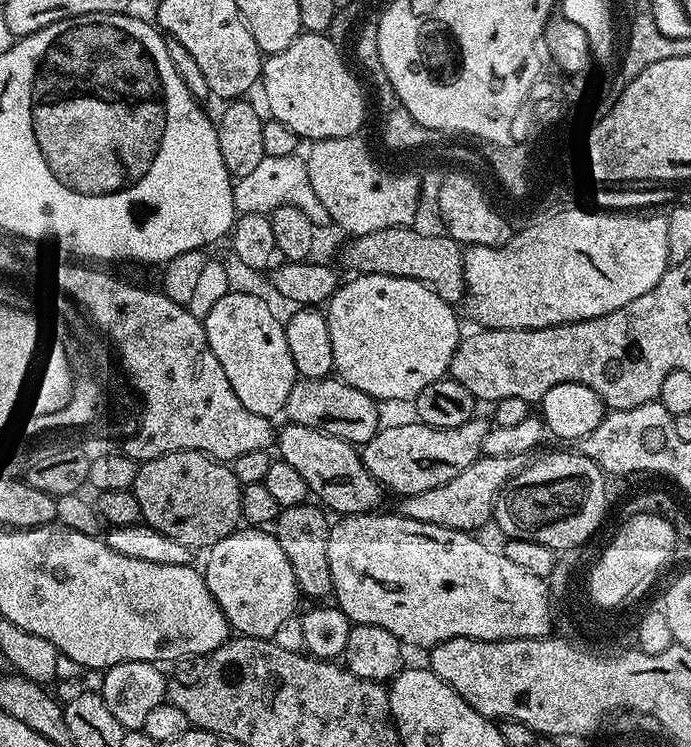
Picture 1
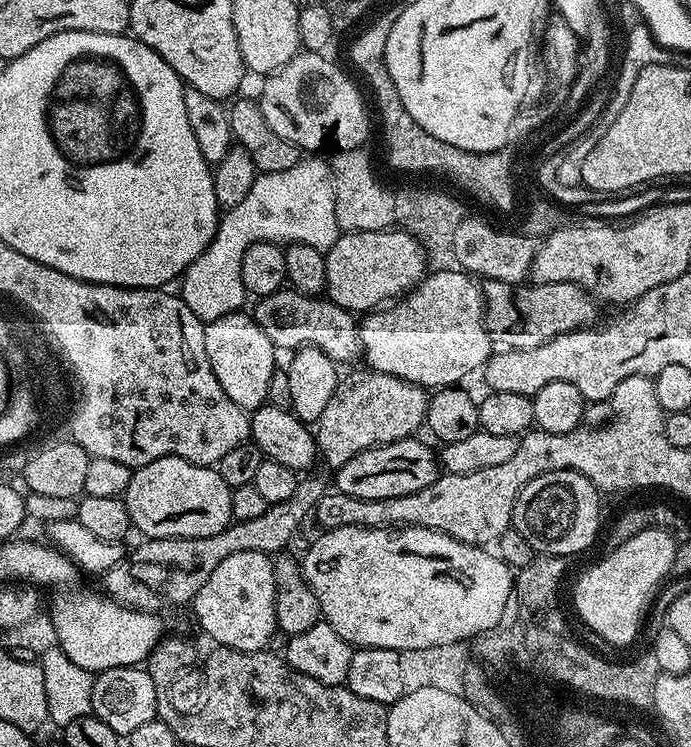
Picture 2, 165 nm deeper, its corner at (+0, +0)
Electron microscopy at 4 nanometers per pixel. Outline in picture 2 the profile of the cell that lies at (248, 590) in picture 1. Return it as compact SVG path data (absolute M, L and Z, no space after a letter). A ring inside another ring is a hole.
M242 550L230 554L230 558L222 558L214 574L206 578L202 590L193 598L191 611L196 611L196 620L200 628L213 641L213 645L221 648L233 648L239 652L262 652L269 647L272 635L277 635L278 629L274 618L274 566L273 557L258 550Z

